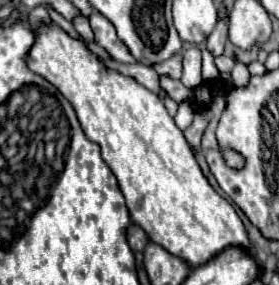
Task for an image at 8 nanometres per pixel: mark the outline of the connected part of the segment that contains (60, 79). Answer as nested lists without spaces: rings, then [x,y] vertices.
[[[42,23],[34,31],[34,45],[26,55],[26,65],[34,73],[48,79],[72,103],[86,137],[102,147],[102,157],[118,179],[118,187],[126,199],[130,219],[140,225],[154,243],[162,245],[172,255],[184,259],[190,267],[206,263],[228,245],[250,245],[236,209],[224,197],[220,197],[208,183],[208,179],[202,175],[200,165],[192,149],[188,147],[182,131],[176,127],[174,119],[168,115],[164,103],[156,93],[148,91],[136,79],[106,67],[86,47],[82,39],[70,37],[56,23]]]

